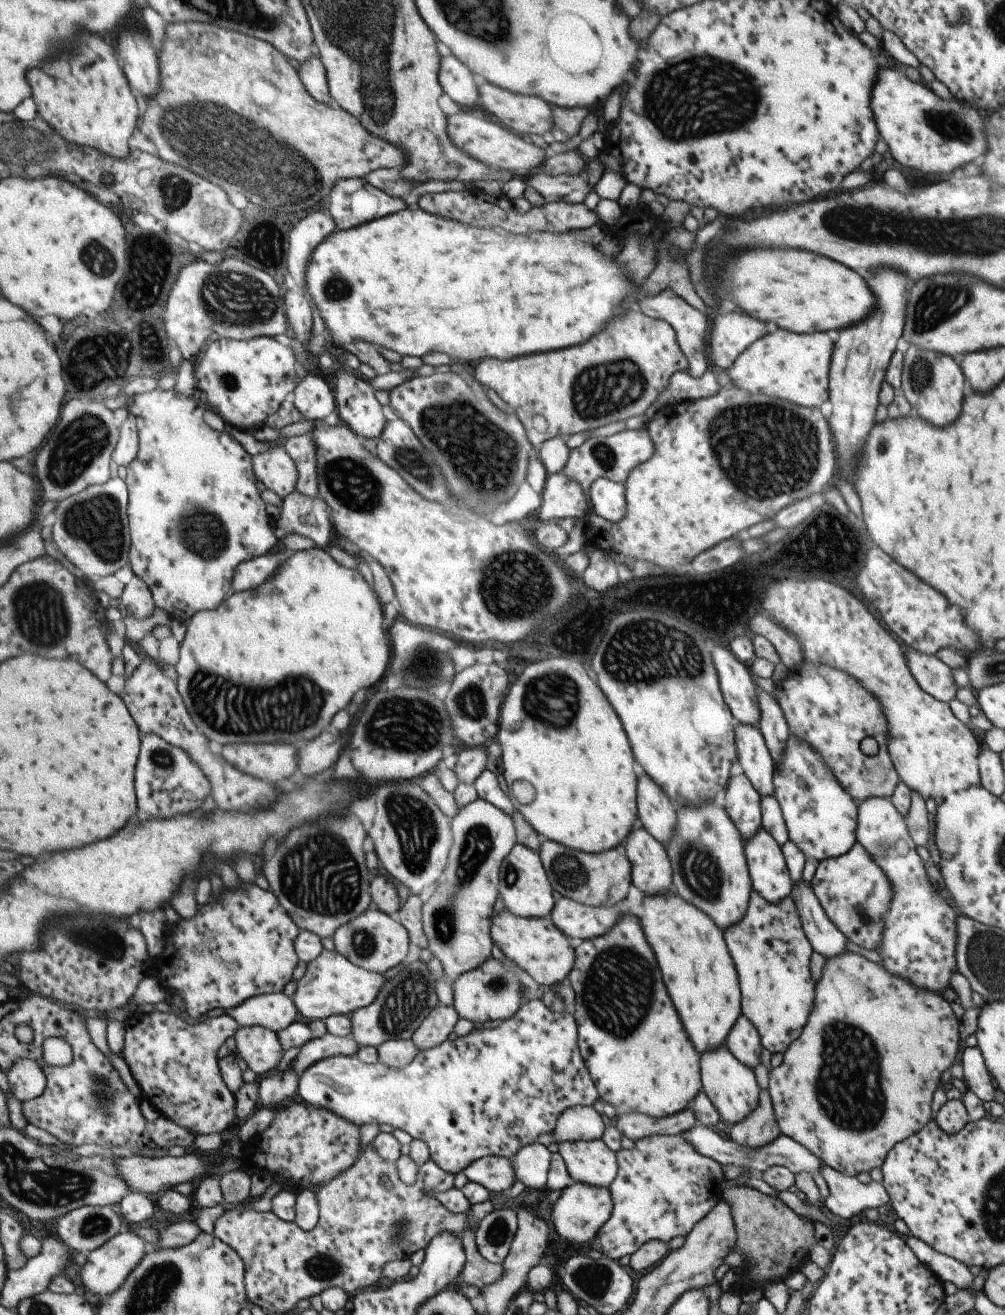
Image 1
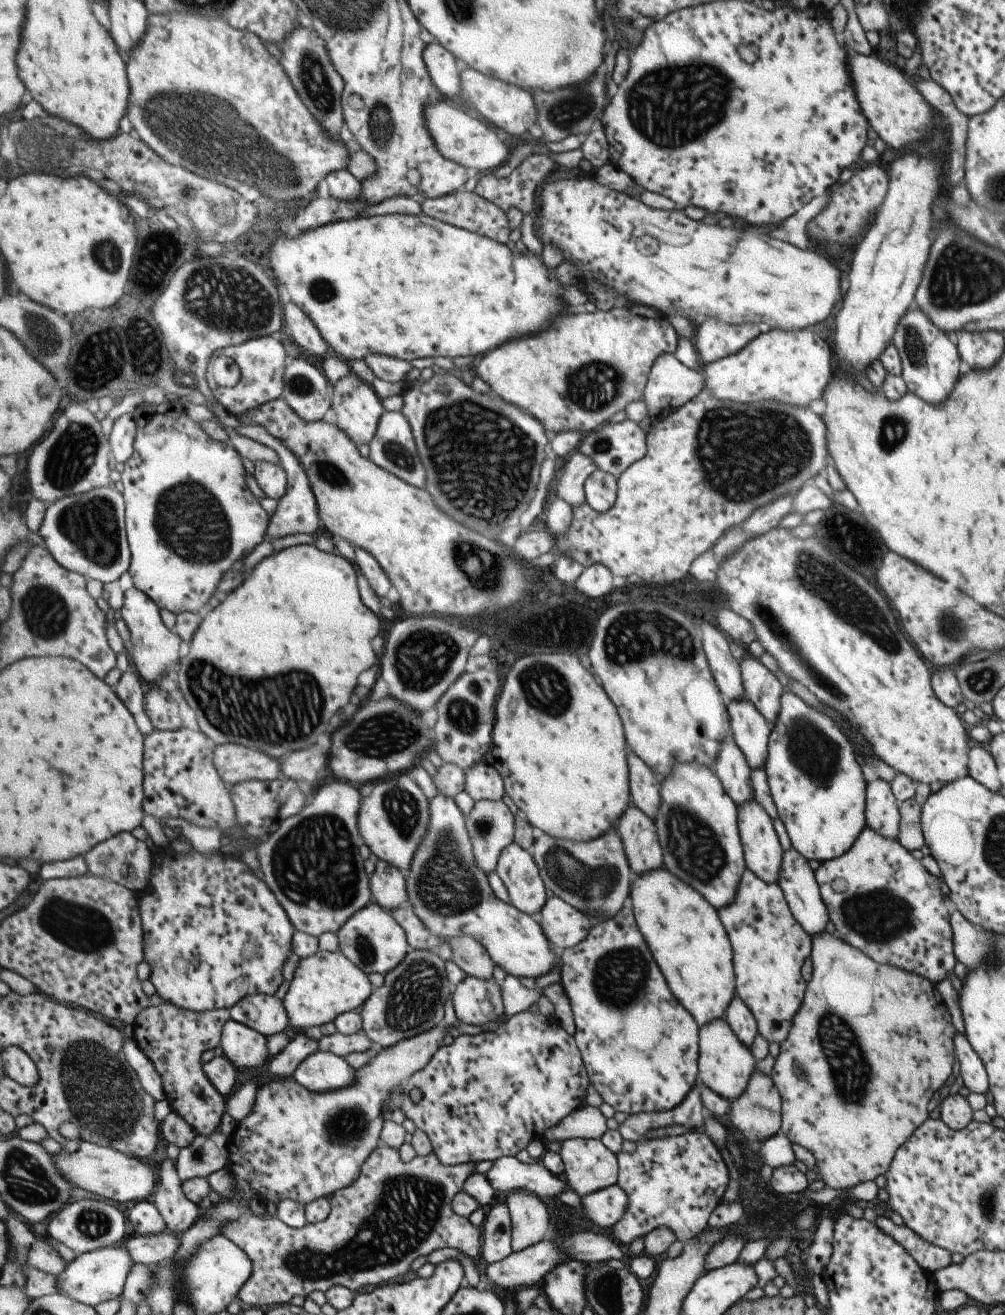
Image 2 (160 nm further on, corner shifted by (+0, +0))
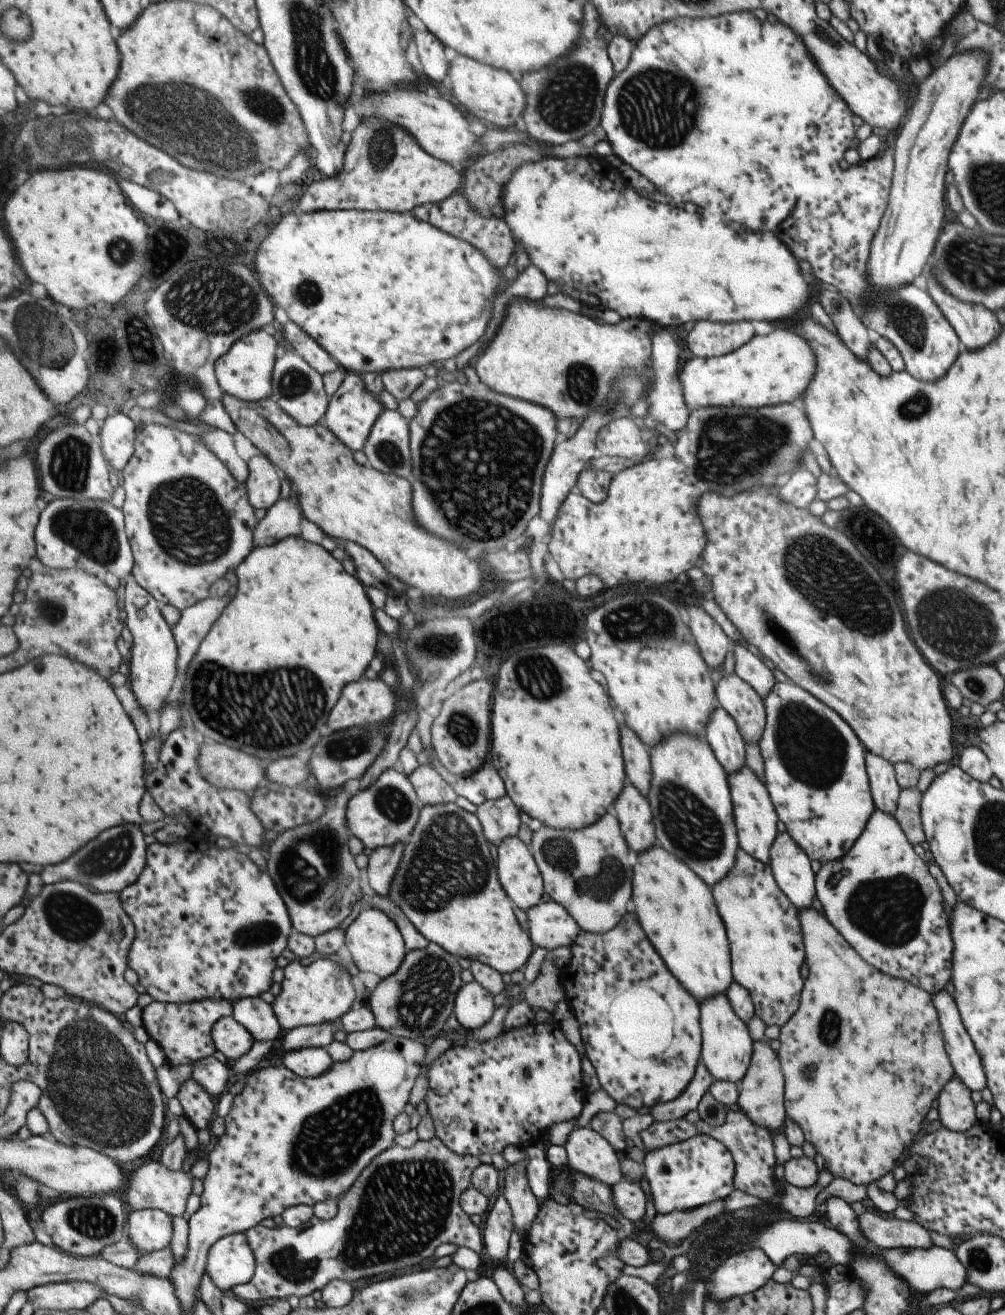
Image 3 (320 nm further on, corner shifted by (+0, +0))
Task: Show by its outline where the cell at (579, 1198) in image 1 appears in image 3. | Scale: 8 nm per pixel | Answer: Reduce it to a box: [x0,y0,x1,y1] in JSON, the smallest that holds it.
[614,1177,647,1223]

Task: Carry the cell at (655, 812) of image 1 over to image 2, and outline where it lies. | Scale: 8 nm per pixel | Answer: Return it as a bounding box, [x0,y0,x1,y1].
[628,752,661,819]

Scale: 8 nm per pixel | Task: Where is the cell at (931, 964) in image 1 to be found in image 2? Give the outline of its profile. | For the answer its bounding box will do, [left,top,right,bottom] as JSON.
[864,777,899,839]

